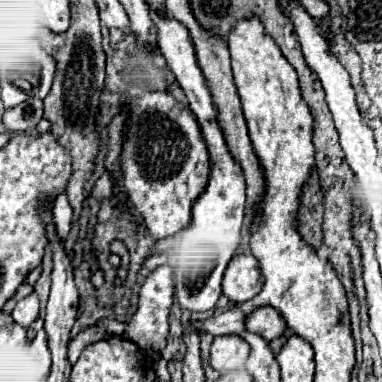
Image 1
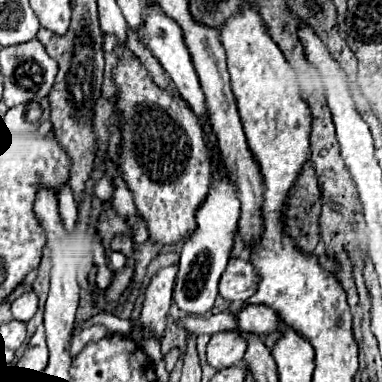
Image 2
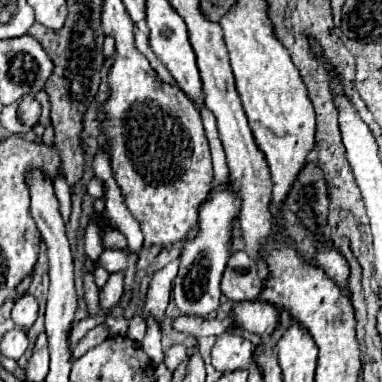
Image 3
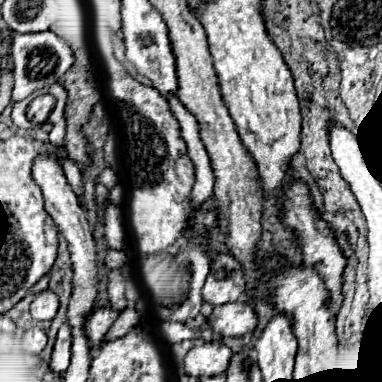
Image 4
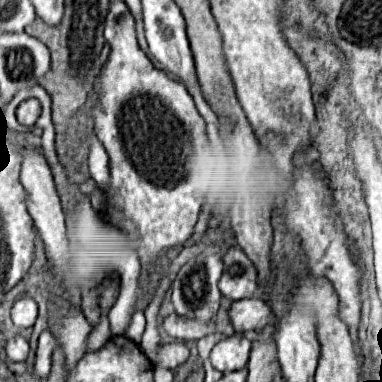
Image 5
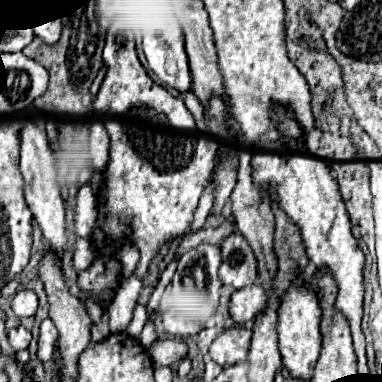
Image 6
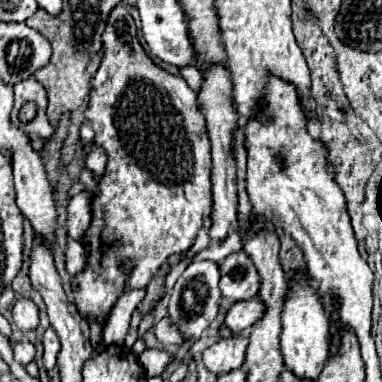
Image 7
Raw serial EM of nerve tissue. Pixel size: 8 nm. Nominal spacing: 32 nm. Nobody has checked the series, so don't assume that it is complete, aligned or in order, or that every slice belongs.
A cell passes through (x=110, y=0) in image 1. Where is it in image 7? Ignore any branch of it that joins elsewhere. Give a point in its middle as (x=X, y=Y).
(x=160, y=175)

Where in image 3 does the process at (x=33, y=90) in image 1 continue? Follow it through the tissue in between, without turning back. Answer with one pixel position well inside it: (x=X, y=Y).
(x=23, y=66)

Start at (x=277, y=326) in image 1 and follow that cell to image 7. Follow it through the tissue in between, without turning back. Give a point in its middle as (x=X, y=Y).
(x=243, y=314)

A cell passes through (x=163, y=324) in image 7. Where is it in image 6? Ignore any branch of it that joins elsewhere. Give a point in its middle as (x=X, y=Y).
(x=174, y=324)

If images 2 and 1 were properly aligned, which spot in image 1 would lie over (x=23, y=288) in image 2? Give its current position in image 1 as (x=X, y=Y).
(x=23, y=291)

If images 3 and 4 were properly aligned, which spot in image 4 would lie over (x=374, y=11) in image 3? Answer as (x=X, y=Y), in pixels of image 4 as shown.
(x=367, y=12)

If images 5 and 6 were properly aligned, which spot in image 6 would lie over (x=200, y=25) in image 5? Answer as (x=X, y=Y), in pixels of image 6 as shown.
(x=199, y=39)

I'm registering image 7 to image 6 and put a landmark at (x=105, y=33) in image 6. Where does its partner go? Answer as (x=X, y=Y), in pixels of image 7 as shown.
(x=105, y=17)

